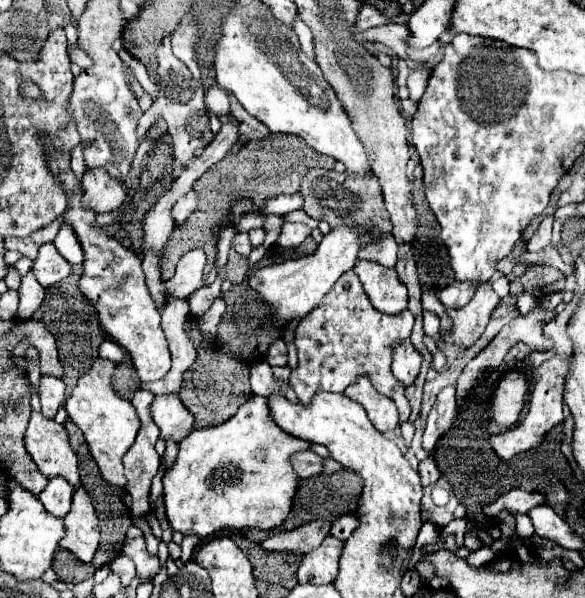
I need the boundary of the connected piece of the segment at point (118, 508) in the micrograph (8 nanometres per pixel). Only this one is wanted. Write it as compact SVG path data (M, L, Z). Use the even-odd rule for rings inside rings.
M67 417L67 423L65 423L65 429L67 429L67 433L69 433L69 439L71 439L71 447L73 447L73 451L77 453L77 457L79 457L79 471L81 471L81 485L87 489L87 493L91 495L91 499L93 499L93 505L95 505L95 511L97 511L97 517L99 517L99 525L101 525L101 543L99 543L99 549L97 549L97 553L95 553L95 557L93 557L93 565L95 567L103 567L103 565L107 565L107 563L111 563L119 553L121 553L121 547L123 547L123 541L125 541L125 533L127 533L127 529L133 525L133 521L131 521L131 513L129 513L129 509L127 509L127 505L123 503L123 489L119 489L119 487L113 487L113 485L109 485L103 477L101 477L101 473L99 473L99 469L97 469L97 463L93 461L93 457L91 457L91 453L89 453L89 449L87 449L87 443L85 443L85 439L83 439L83 433L73 425L73 421Z

